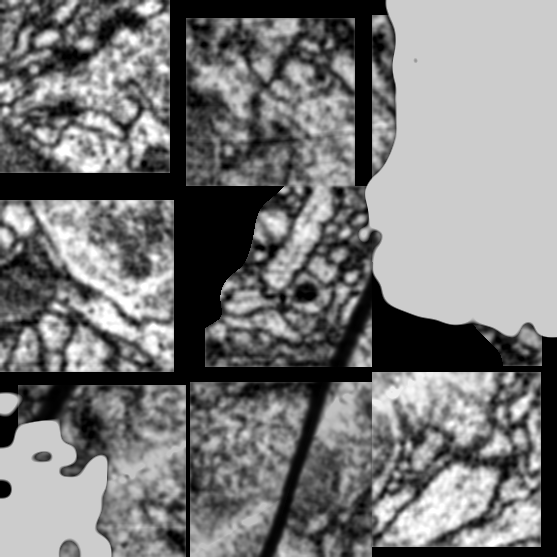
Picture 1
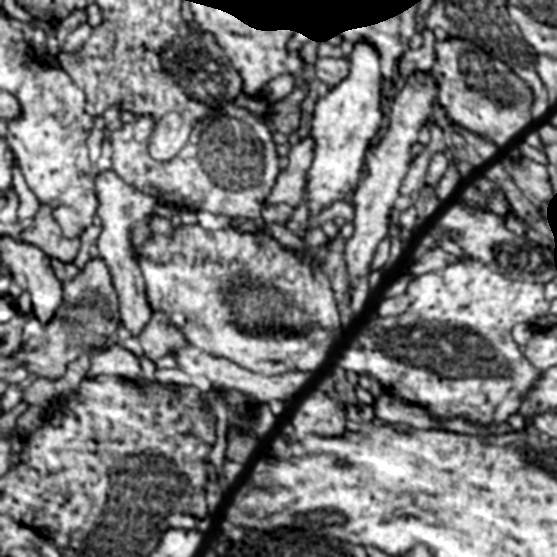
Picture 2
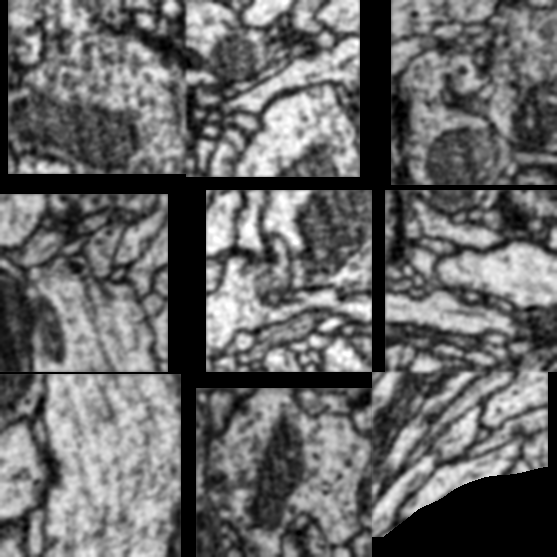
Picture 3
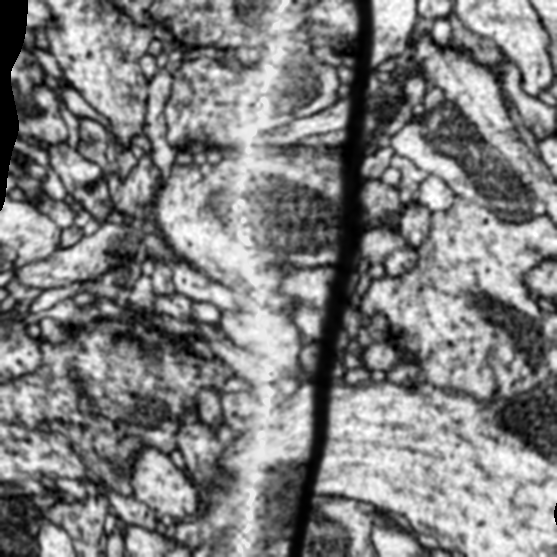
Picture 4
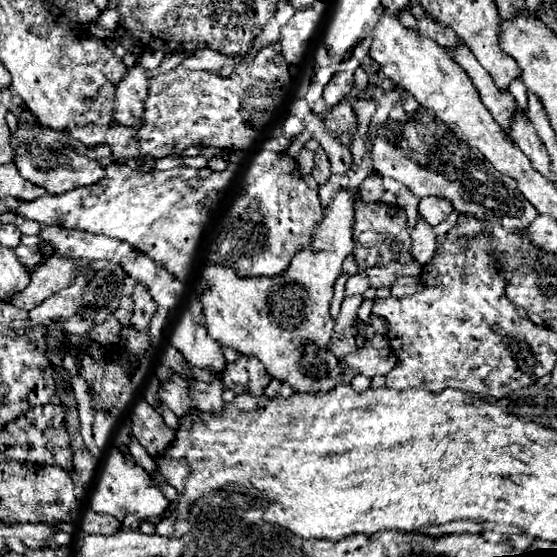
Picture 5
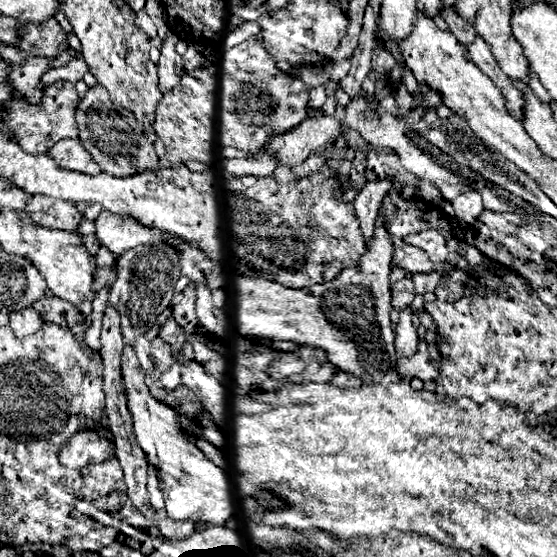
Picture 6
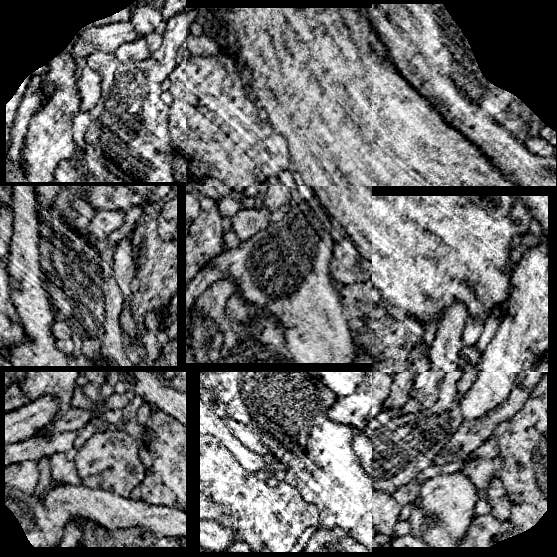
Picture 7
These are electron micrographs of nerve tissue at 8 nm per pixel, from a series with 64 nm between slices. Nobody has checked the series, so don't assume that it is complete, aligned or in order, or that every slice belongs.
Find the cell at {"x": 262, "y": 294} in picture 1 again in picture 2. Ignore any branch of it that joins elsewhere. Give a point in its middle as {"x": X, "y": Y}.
{"x": 90, "y": 312}

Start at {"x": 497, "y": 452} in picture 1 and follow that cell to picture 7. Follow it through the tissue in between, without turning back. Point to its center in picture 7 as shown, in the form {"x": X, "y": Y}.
{"x": 63, "y": 472}

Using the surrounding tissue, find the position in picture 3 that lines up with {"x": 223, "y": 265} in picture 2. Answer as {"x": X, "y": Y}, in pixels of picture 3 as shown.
{"x": 329, "y": 168}

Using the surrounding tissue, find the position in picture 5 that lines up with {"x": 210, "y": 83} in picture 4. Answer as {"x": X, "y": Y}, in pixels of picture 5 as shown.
{"x": 191, "y": 89}

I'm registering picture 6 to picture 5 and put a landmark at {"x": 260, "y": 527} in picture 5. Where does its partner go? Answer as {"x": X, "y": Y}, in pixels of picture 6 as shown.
{"x": 306, "y": 527}

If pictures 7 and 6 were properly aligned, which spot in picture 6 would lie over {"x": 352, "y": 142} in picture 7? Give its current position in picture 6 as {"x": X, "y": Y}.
{"x": 397, "y": 460}

